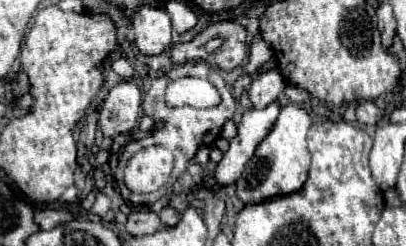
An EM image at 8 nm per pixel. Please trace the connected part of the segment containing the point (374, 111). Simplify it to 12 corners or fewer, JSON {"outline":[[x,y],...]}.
{"outline":[[374,101],[356,107],[356,117],[362,125],[382,121],[384,111]]}

